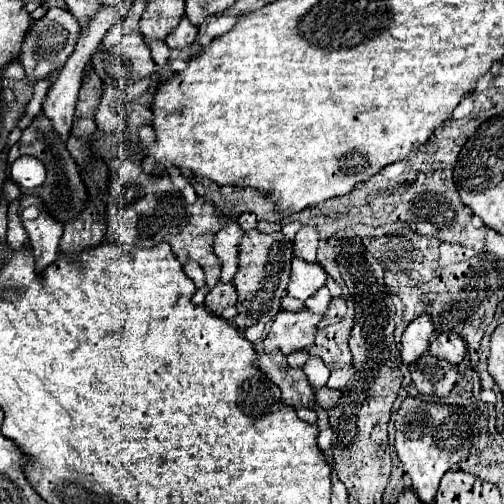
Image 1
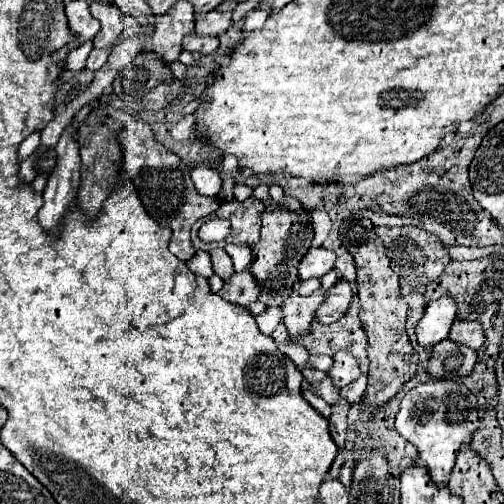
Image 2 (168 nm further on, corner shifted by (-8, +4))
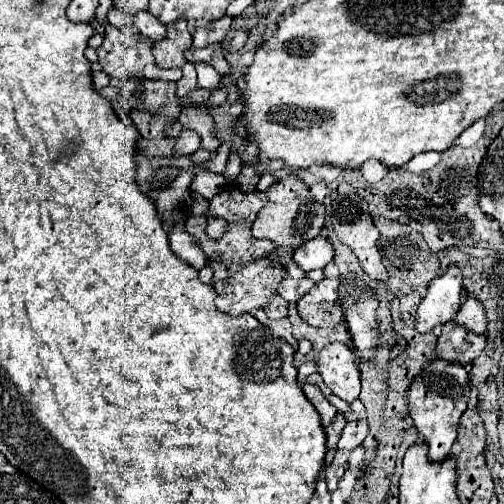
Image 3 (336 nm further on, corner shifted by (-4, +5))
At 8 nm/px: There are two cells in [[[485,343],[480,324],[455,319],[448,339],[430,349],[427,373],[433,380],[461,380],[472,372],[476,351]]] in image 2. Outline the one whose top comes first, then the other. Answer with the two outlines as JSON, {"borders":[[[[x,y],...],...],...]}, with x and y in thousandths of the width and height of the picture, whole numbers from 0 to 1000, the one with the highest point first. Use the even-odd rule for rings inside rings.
{"borders":[[[[909,633],[899,639],[889,673],[919,683],[921,688],[937,690],[940,696],[950,694],[962,681],[962,665],[952,643]]],[[[875,675],[853,692],[847,740],[859,754],[915,754],[937,738],[946,700],[897,675]]]]}

